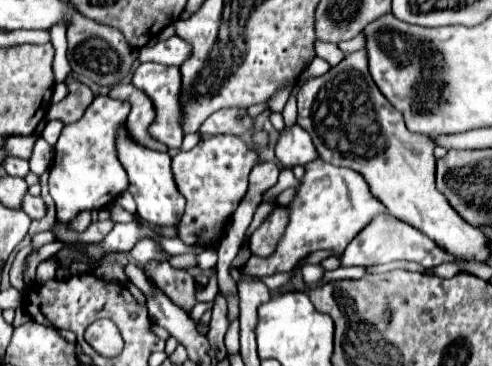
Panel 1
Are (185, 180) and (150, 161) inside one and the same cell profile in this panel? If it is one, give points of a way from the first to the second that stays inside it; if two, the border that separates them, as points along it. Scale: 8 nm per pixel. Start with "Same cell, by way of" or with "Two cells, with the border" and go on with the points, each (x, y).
Two cells, with the border (172, 158), (171, 165), (176, 186), (178, 186), (180, 192), (187, 200), (183, 220), (176, 227)

